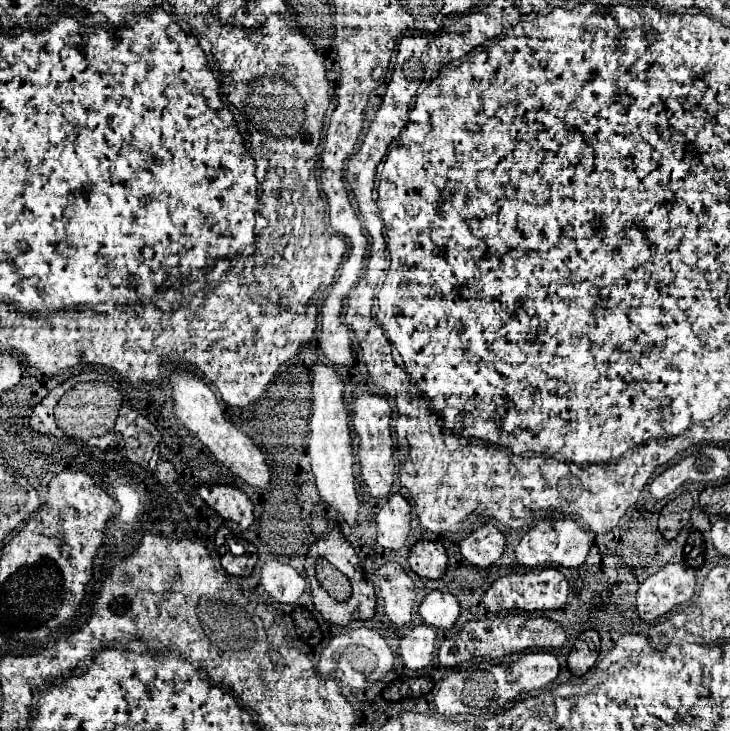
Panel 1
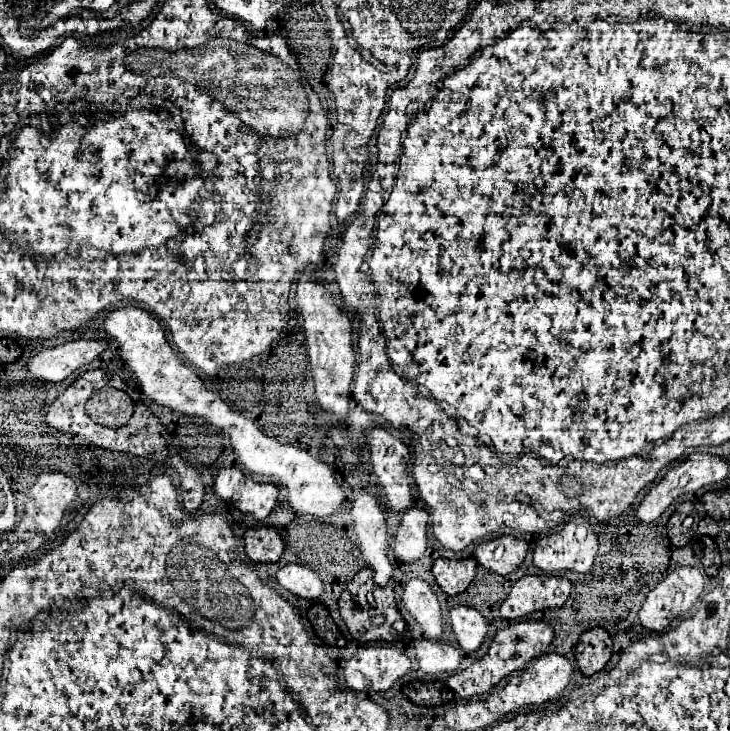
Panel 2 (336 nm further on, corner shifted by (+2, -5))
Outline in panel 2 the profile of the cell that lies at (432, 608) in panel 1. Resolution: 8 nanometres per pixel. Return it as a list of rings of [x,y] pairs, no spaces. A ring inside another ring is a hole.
[[[454,606],[448,614],[448,622],[454,638],[464,652],[474,652],[482,644],[488,624],[484,616],[472,606]]]

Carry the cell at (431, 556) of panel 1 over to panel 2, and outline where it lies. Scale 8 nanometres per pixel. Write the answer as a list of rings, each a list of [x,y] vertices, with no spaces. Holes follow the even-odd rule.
[[[438,558],[432,566],[432,572],[442,592],[448,596],[456,596],[464,592],[472,582],[476,574],[476,560],[474,558],[466,558],[466,560]]]

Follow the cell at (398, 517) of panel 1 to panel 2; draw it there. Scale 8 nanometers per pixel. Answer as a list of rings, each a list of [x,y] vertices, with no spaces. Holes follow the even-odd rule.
[[[408,508],[394,536],[396,558],[402,562],[418,560],[428,546],[426,530],[428,530],[428,512],[422,508]]]

